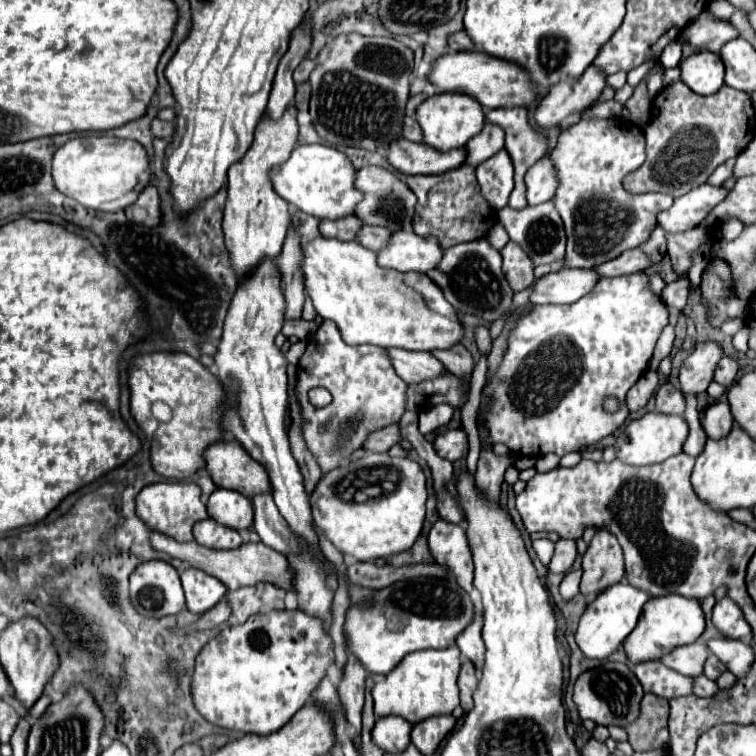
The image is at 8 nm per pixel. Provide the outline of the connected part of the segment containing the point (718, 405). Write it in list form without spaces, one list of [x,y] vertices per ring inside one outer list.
[[[715,401],[701,415],[701,427],[709,439],[721,439],[731,431],[733,415],[729,411],[729,403]]]

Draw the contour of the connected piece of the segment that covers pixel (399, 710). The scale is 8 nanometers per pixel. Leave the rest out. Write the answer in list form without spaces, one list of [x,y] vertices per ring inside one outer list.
[[[455,645],[447,649],[415,651],[407,655],[401,661],[401,665],[385,677],[385,681],[373,687],[375,715],[377,717],[399,715],[411,725],[433,715],[449,715],[459,705],[459,687],[457,687],[459,667],[461,667],[459,649]]]

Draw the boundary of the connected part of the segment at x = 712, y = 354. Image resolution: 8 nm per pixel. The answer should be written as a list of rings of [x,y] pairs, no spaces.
[[[703,341],[695,345],[695,351],[683,361],[681,367],[681,391],[687,393],[699,393],[709,387],[713,381],[715,367],[719,359],[723,357],[723,347],[717,341]]]

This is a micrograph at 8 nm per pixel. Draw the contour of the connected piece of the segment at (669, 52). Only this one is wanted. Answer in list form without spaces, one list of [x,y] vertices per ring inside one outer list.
[[[679,40],[671,41],[660,56],[660,62],[665,68],[674,68],[680,65],[682,60],[682,44]]]

